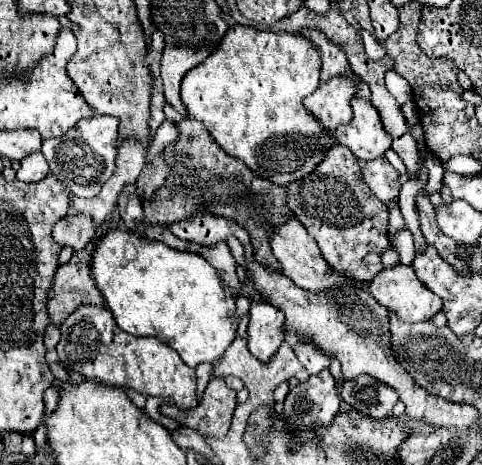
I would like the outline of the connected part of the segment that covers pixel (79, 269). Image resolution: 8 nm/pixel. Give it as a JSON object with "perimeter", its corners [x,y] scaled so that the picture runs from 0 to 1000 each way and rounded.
{"perimeter":[[[189,518],[168,540],[156,540],[147,561],[118,578],[98,643],[102,695],[127,699],[135,682],[164,656],[214,660],[214,639],[205,634],[205,622],[189,609],[185,596],[185,570],[189,570],[185,561],[193,535],[197,518]]]}

